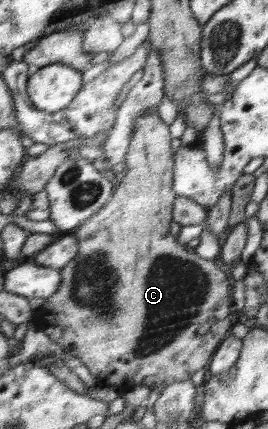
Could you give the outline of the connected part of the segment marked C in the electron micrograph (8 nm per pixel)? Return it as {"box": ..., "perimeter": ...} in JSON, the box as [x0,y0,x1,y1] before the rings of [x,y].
{"box":[34,111,235,395],"perimeter":[[[149,111],[149,113],[145,113],[145,116],[141,116],[140,120],[137,120],[136,124],[133,125],[133,130],[136,132],[133,132],[131,146],[123,161],[127,167],[125,177],[120,184],[115,186],[112,200],[103,209],[99,210],[93,218],[85,222],[85,224],[74,232],[81,240],[79,256],[76,256],[64,268],[64,281],[61,290],[57,292],[55,297],[47,299],[47,304],[37,311],[34,317],[36,326],[46,331],[49,336],[52,336],[63,347],[61,350],[70,352],[86,364],[87,368],[89,366],[93,370],[93,376],[95,376],[98,386],[112,385],[119,395],[125,394],[131,388],[139,385],[149,387],[151,390],[163,390],[169,384],[190,379],[197,370],[207,369],[214,350],[223,342],[223,339],[229,336],[231,328],[234,325],[233,322],[235,322],[229,315],[222,320],[217,320],[209,328],[207,334],[195,336],[197,334],[197,330],[195,330],[197,326],[195,324],[205,324],[213,316],[213,312],[219,308],[219,302],[225,300],[231,294],[231,282],[227,278],[227,272],[221,272],[221,265],[218,260],[201,258],[193,249],[179,244],[176,238],[170,234],[170,224],[174,220],[175,211],[173,200],[176,200],[175,192],[172,190],[173,152],[171,152],[169,128],[167,128],[167,124],[163,124],[159,120],[157,113],[157,111]]]}

